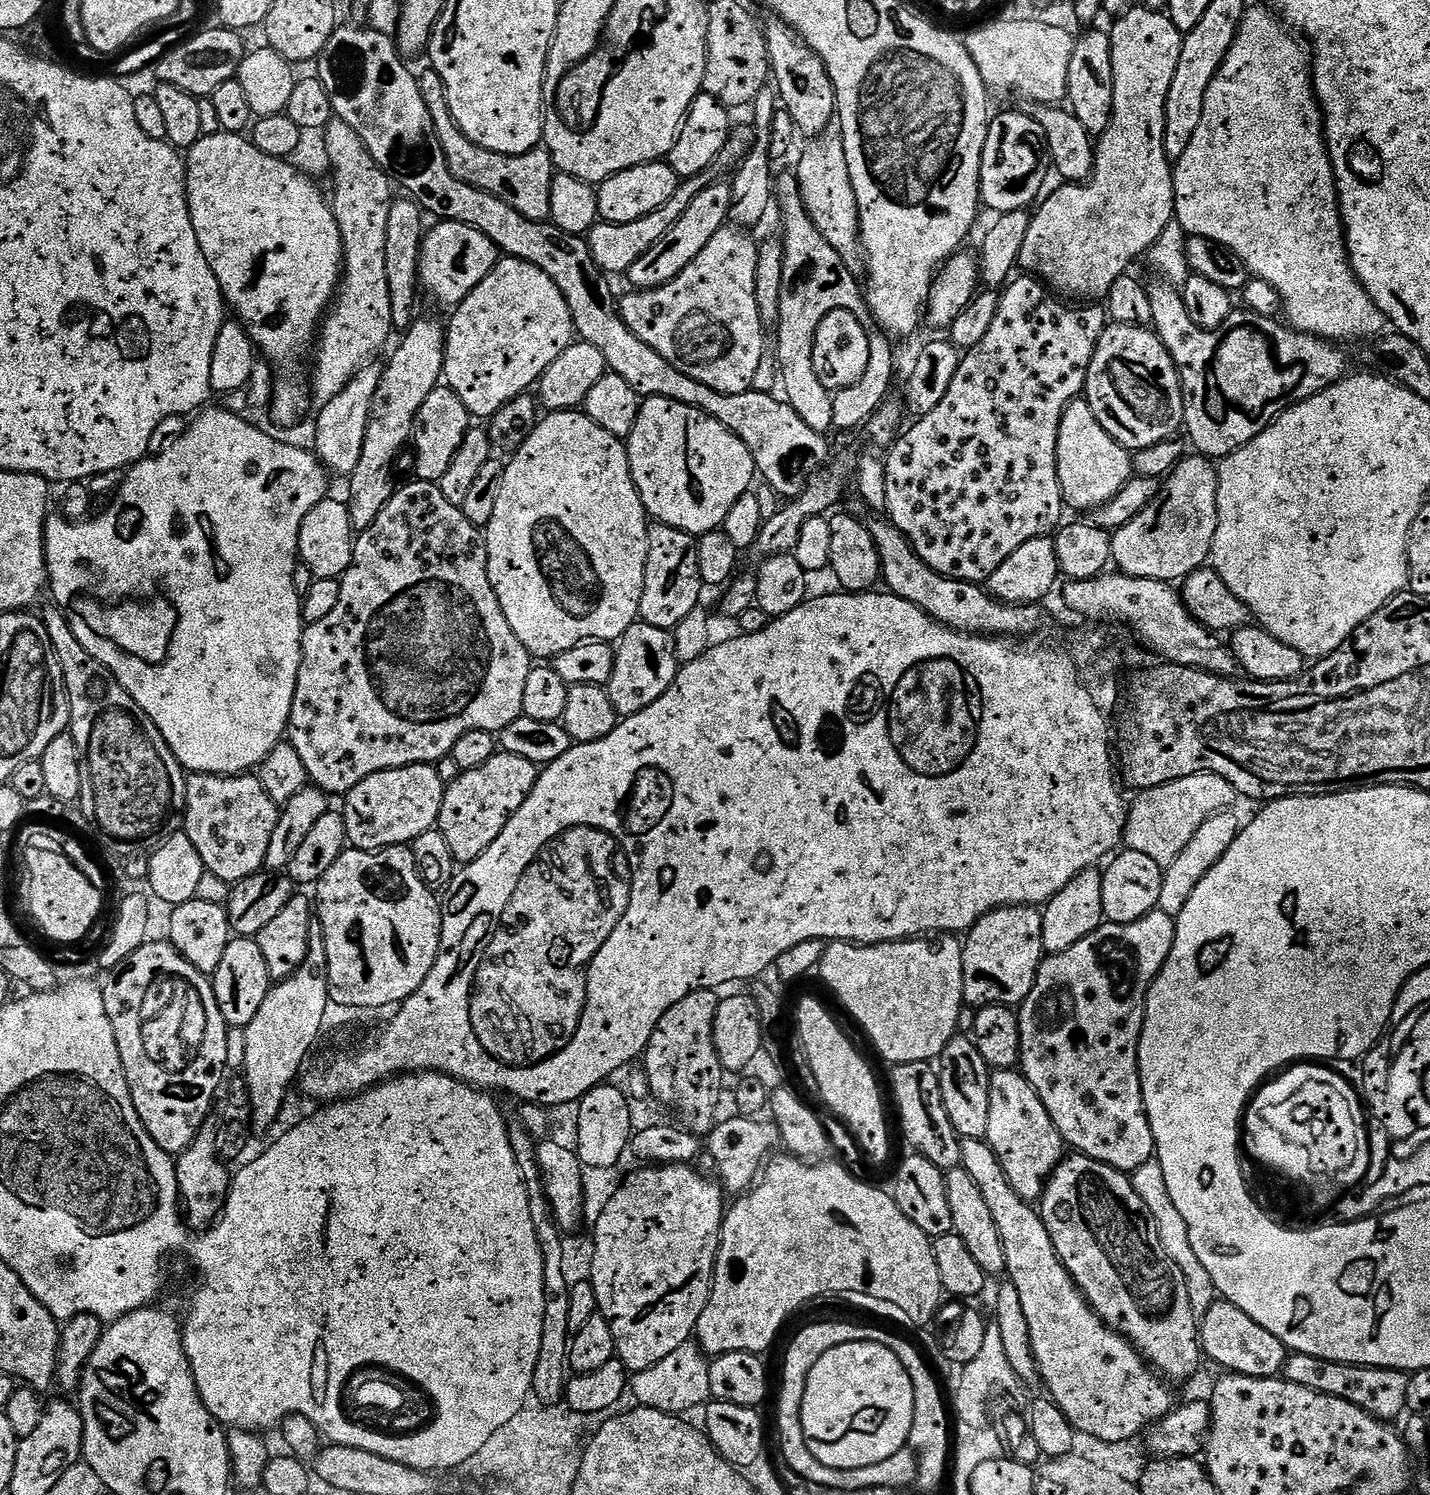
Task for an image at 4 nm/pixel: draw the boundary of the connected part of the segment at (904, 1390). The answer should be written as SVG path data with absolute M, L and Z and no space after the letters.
M878 1342L834 1346L834 1350L818 1358L814 1370L810 1370L810 1378L806 1378L806 1394L802 1394L802 1434L806 1434L810 1454L814 1454L822 1466L858 1470L862 1466L886 1462L886 1458L905 1451L913 1422L914 1387L910 1376L898 1356Z

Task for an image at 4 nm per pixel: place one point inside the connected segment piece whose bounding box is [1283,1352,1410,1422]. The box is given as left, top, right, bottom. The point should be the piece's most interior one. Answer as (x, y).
(1382, 1392)

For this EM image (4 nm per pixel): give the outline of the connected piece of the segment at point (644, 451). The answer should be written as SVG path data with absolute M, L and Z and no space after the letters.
M650 396L641 403L634 430L626 438L626 447L628 465L649 517L697 538L715 532L723 525L726 514L730 514L730 506L749 492L753 487L752 479L755 481L758 476L750 450L733 432L726 430L722 422L670 398Z

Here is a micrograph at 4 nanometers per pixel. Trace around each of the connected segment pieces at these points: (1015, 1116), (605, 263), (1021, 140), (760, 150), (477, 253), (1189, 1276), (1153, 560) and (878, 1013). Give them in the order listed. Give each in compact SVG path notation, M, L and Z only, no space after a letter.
M996 1070L990 1078L990 1126L986 1142L994 1150L1010 1186L1029 1202L1039 1201L1048 1178L1066 1155L1064 1139L1058 1134L1042 1098L1019 1070Z
M696 178L681 182L678 190L674 190L674 198L670 198L670 202L658 206L658 210L654 210L654 214L646 214L646 218L638 218L638 222L596 223L586 236L594 262L605 274L613 274L612 272L626 274L630 270L630 266L634 266L634 262L638 262L638 258L642 258L642 254L646 254L646 250L650 250L650 246L654 246L658 242L662 242L662 238L666 238L666 234L672 229L674 222L678 222L678 218L682 214L686 214L686 206L690 206L690 202L699 194L701 187L701 181Z
M1000 112L996 116L995 113L988 121L986 146L982 150L980 199L983 207L993 208L993 213L996 214L1031 209L1045 191L1044 183L1048 180L1048 172L1050 176L1048 144L1035 115Z
M767 86L761 90L755 101L750 105L750 112L756 119L754 123L754 139L752 149L748 152L748 157L740 163L731 177L732 197L730 198L730 214L728 220L733 225L745 230L752 230L752 227L763 218L768 212L768 207L774 204L774 161L769 154L770 138L774 130L774 118L778 111L778 93L775 87Z
M442 220L425 231L424 245L420 248L420 283L447 310L455 309L492 272L502 253L486 234L457 220Z
M1152 1159L1138 1168L1130 1176L1134 1190L1138 1190L1138 1198L1146 1202L1146 1210L1154 1218L1158 1226L1158 1238L1162 1238L1162 1250L1170 1254L1174 1266L1182 1270L1182 1278L1186 1278L1186 1290L1190 1294L1190 1306L1194 1310L1197 1318L1204 1317L1206 1310L1214 1306L1218 1299L1218 1293L1214 1286L1214 1278L1210 1278L1210 1273L1202 1262L1198 1262L1198 1254L1194 1254L1194 1245L1190 1243L1190 1230L1186 1230L1186 1221L1182 1219L1182 1213L1174 1207L1174 1202L1170 1199L1170 1189L1166 1187L1166 1177L1162 1174L1160 1161Z
M1185 455L1176 469L1163 477L1156 497L1125 528L1116 529L1112 537L1112 558L1123 575L1183 582L1192 572L1205 567L1212 555L1214 530L1218 530L1218 468L1209 457Z
M940 934L935 938L913 938L911 940L895 940L893 944L848 944L844 940L829 943L824 950L824 957L820 960L818 976L824 979L824 984L844 1003L844 1008L864 1027L866 1035L872 1039L872 1044L888 1059L889 1065L905 1064L906 1062L935 1061L946 1050L946 1046L957 1035L960 1024L960 1011L965 1011L964 987L962 986L962 954L963 943L955 935Z

